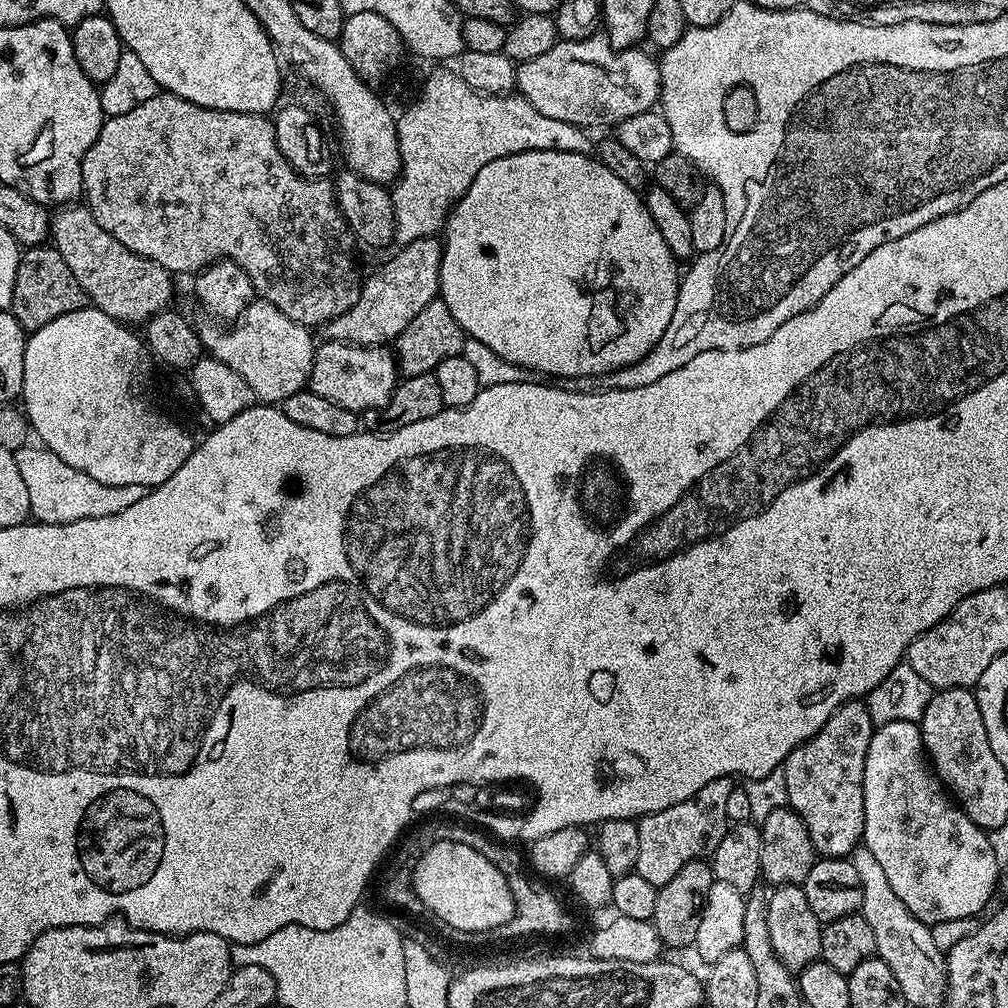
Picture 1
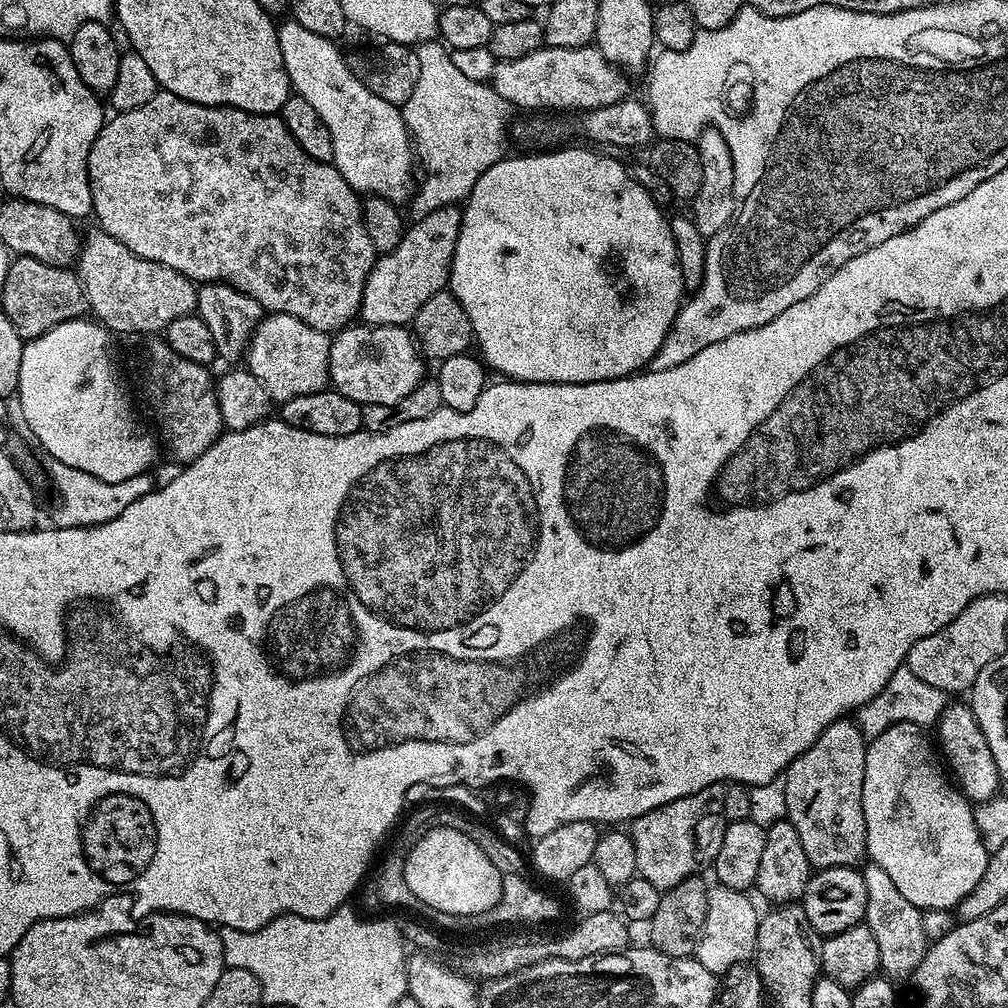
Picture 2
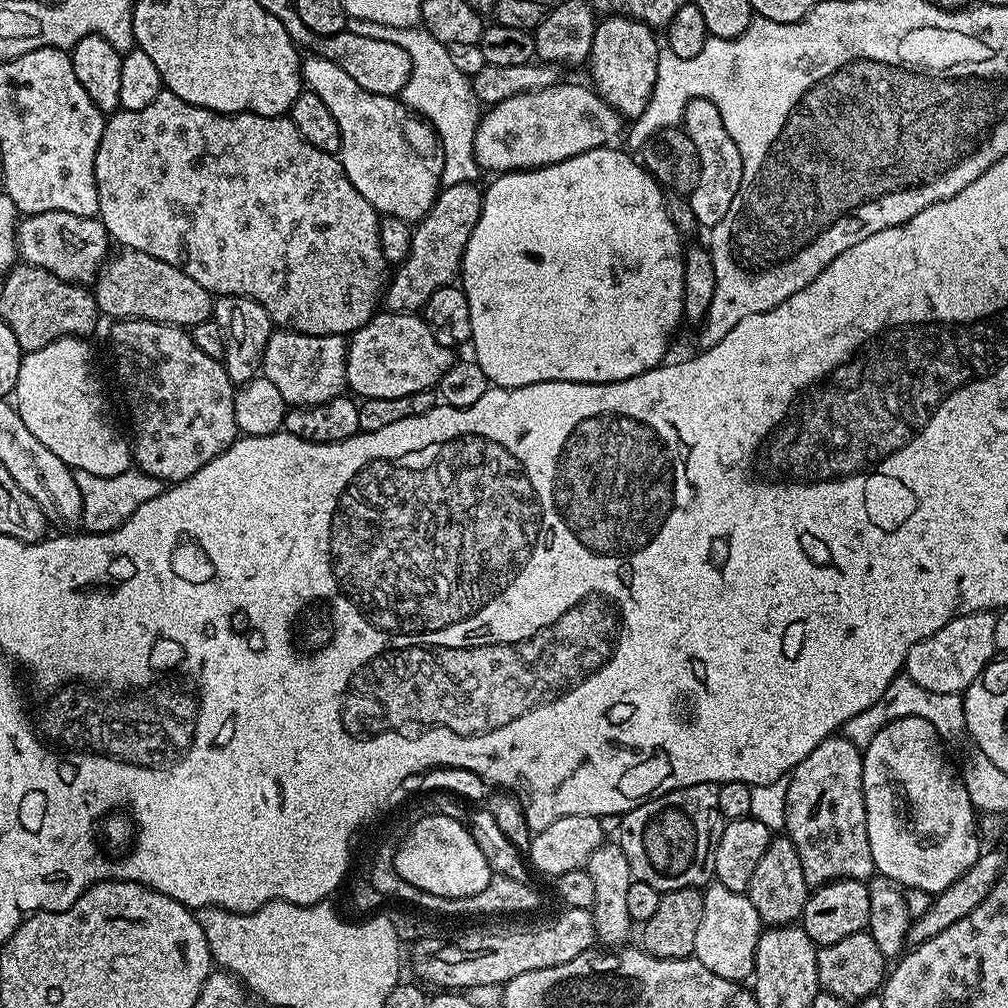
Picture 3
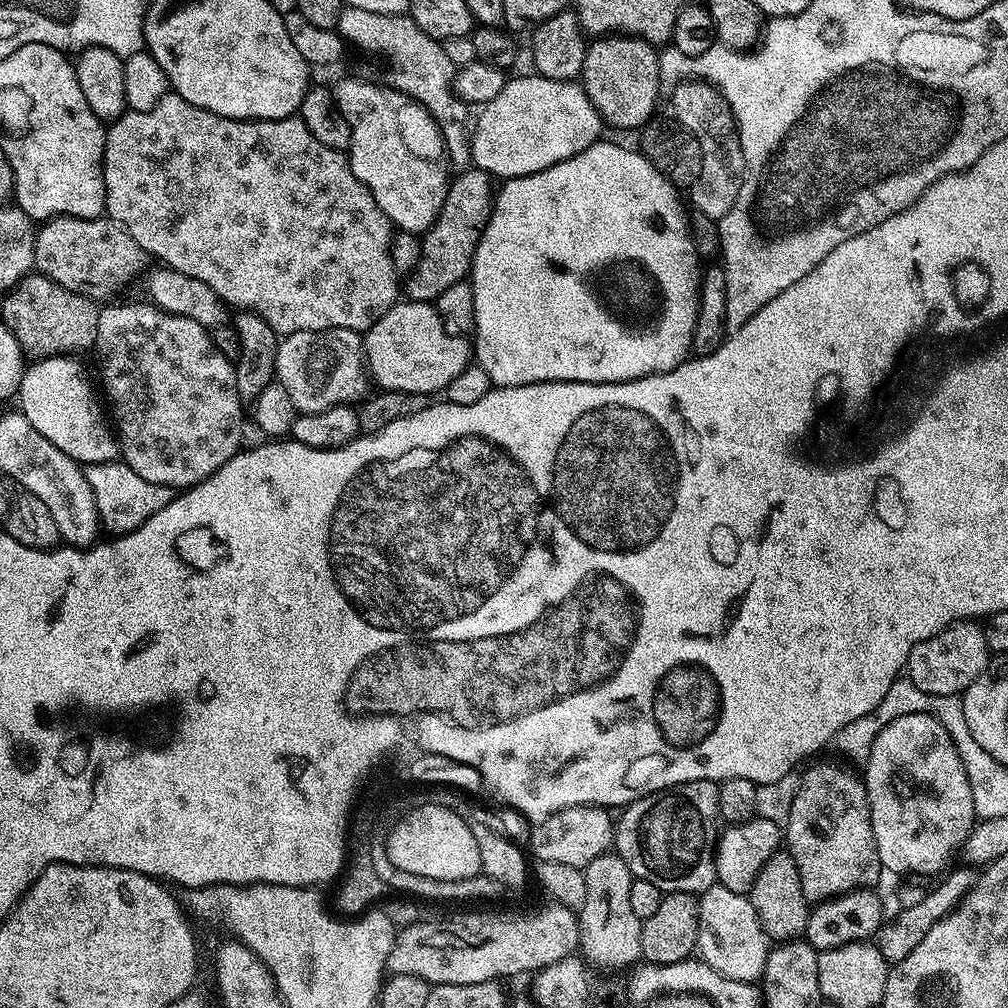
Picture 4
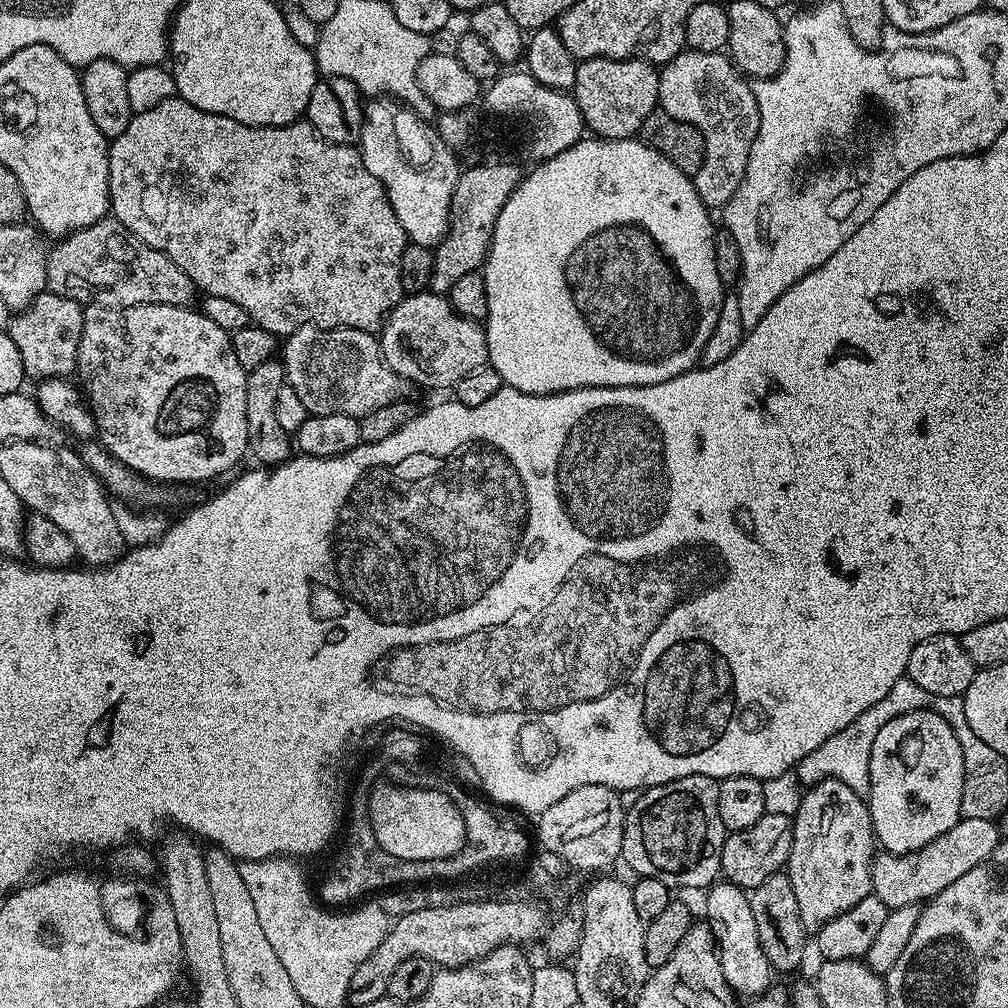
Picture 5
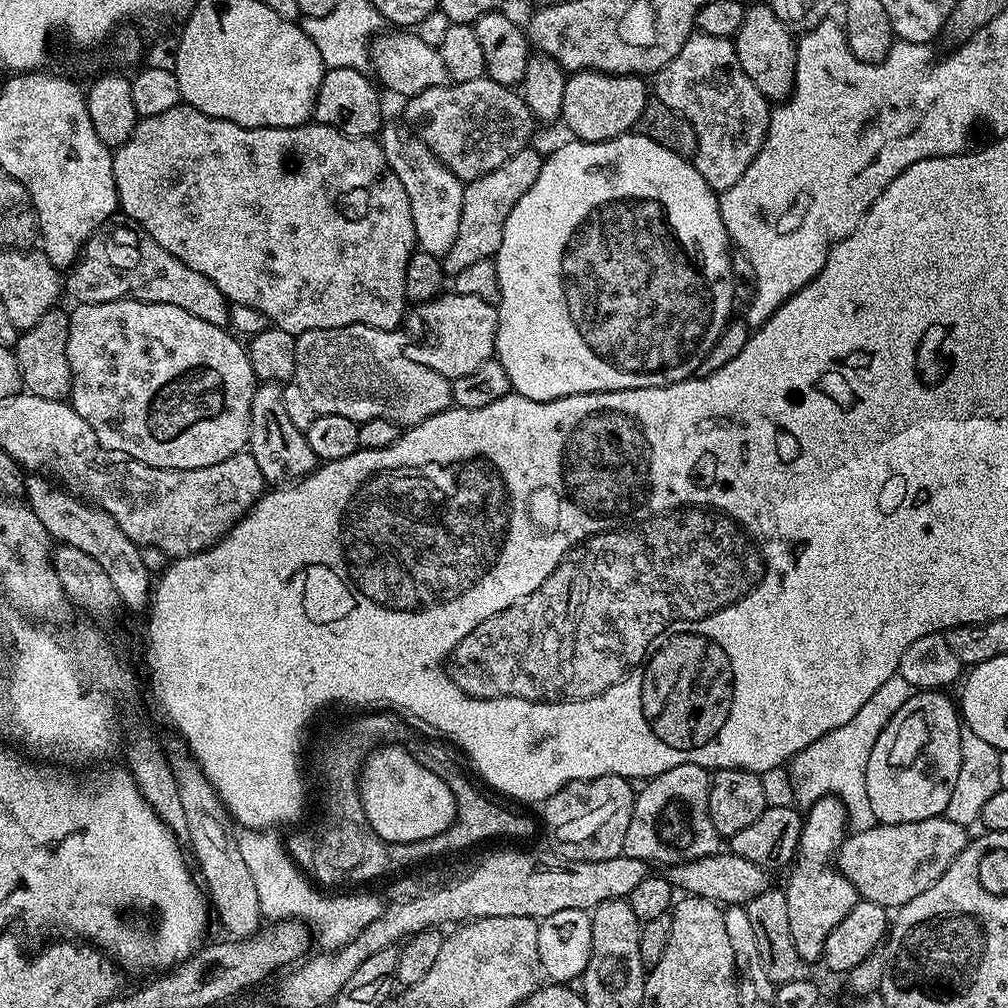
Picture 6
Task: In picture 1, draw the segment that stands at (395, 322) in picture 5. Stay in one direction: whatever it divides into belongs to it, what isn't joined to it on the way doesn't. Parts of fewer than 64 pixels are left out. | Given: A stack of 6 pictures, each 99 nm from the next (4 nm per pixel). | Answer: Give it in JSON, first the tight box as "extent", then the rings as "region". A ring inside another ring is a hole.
{"extent":[308,339,398,414],"region":[[[325,339],[317,347],[308,384],[314,394],[346,406],[346,410],[363,414],[386,406],[398,383],[398,365],[393,349],[379,344],[349,344],[346,340]]]}

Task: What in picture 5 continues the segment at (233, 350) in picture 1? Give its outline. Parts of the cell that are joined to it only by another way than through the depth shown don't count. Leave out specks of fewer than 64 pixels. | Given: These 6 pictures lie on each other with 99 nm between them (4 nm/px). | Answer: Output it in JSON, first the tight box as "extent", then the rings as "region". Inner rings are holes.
{"extent":[282,324,409,418],"region":[[[304,324],[283,341],[282,363],[287,384],[313,416],[341,412],[359,418],[370,410],[378,410],[378,406],[398,402],[409,395],[409,381],[390,370],[380,352],[379,339],[371,332]]]}

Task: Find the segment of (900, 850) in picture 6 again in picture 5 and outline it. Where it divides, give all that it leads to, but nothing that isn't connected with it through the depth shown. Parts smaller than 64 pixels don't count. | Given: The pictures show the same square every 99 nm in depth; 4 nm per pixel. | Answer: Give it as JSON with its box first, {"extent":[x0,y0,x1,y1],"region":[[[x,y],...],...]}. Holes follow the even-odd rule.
{"extent":[872,818,1001,910],"region":[[[961,818],[946,834],[914,850],[896,856],[881,851],[872,858],[872,890],[874,895],[890,910],[911,904],[923,905],[933,900],[950,882],[958,882],[962,874],[974,870],[974,866],[987,864],[990,854],[1001,842],[1000,826],[996,820],[986,818]]]}

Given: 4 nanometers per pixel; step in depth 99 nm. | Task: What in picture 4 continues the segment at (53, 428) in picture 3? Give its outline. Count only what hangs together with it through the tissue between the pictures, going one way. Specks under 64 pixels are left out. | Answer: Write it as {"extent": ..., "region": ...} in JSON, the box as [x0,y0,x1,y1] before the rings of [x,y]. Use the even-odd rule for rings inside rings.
{"extent":[18,356,118,466],"region":[[[51,356],[29,363],[20,383],[18,408],[29,420],[30,426],[34,426],[42,438],[54,442],[62,454],[84,466],[104,466],[109,463],[107,460],[117,459],[118,441],[106,419],[105,409],[98,396],[96,401],[78,361],[71,356]]]}

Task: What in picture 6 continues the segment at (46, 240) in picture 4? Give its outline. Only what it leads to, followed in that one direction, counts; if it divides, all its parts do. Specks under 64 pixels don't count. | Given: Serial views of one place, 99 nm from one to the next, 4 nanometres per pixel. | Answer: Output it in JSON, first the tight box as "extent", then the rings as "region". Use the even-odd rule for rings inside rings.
{"extent":[66,222,230,328],"region":[[[132,222],[102,225],[84,243],[84,251],[74,270],[66,276],[66,292],[81,304],[97,304],[111,300],[145,300],[151,304],[178,306],[219,328],[230,324],[230,301],[210,278],[186,266],[152,240],[143,228]],[[69,275],[69,276],[68,276]]]}

